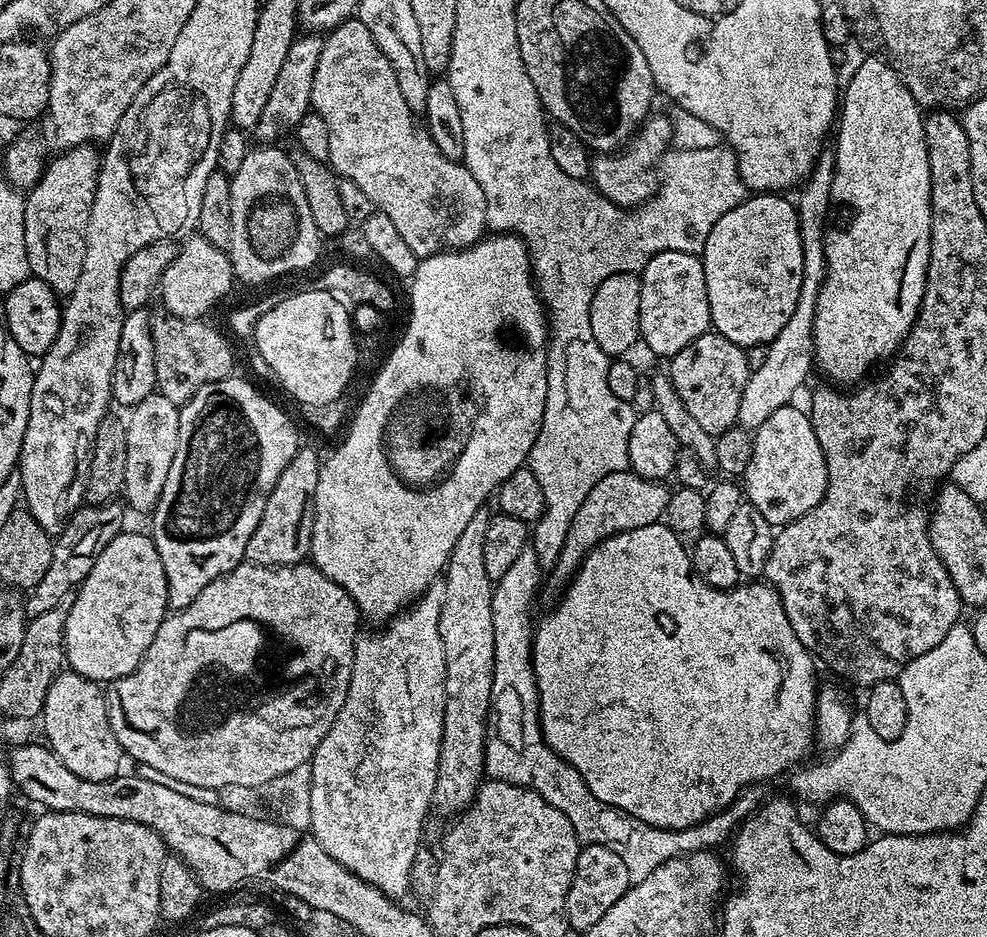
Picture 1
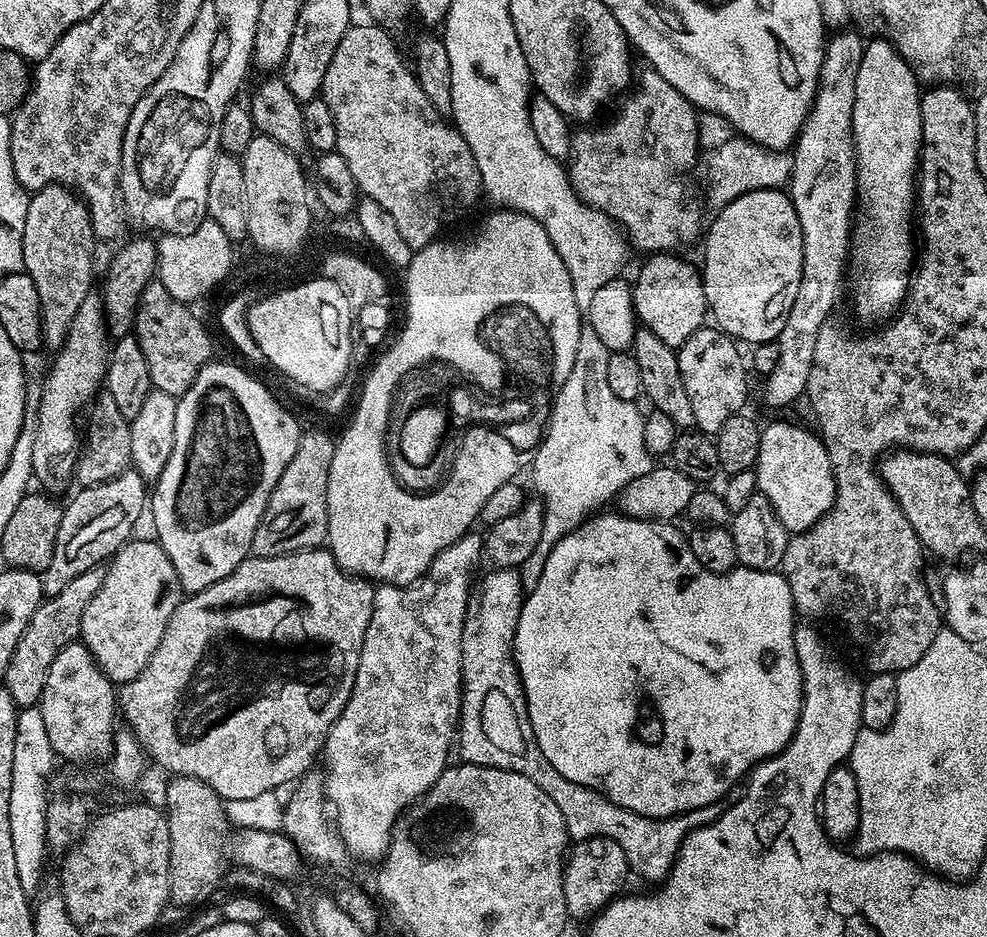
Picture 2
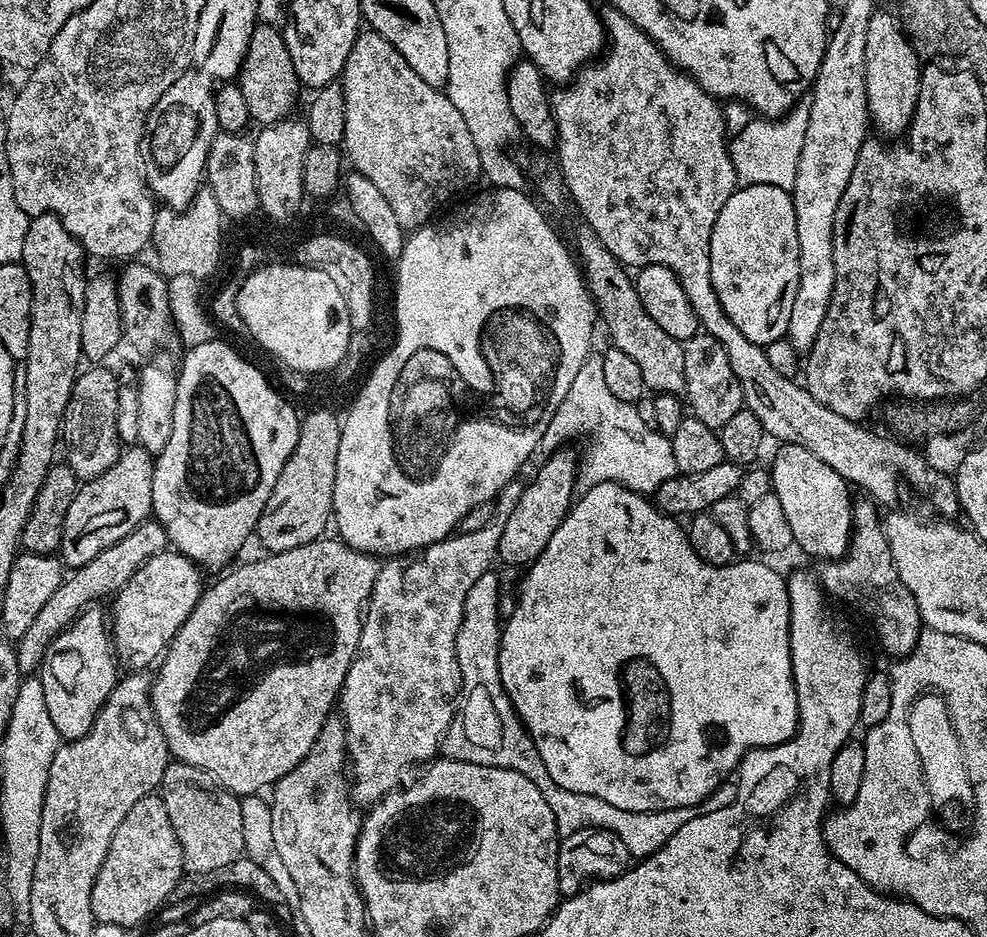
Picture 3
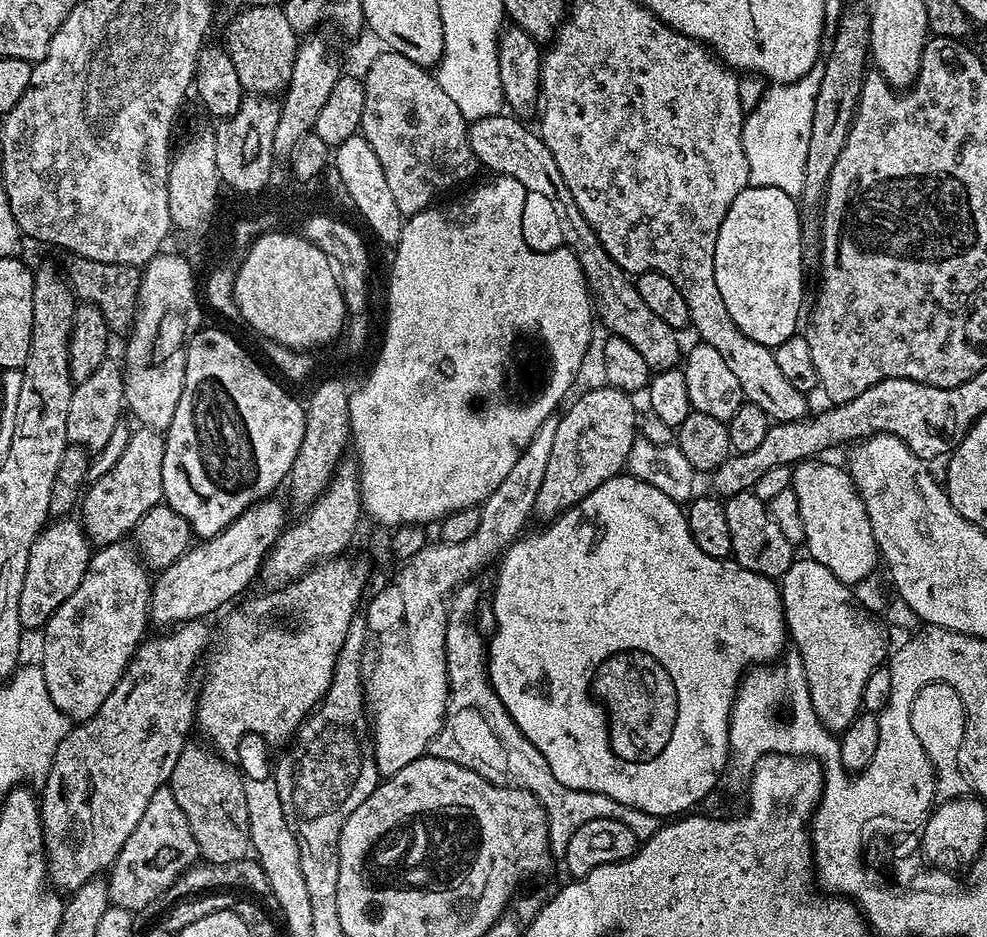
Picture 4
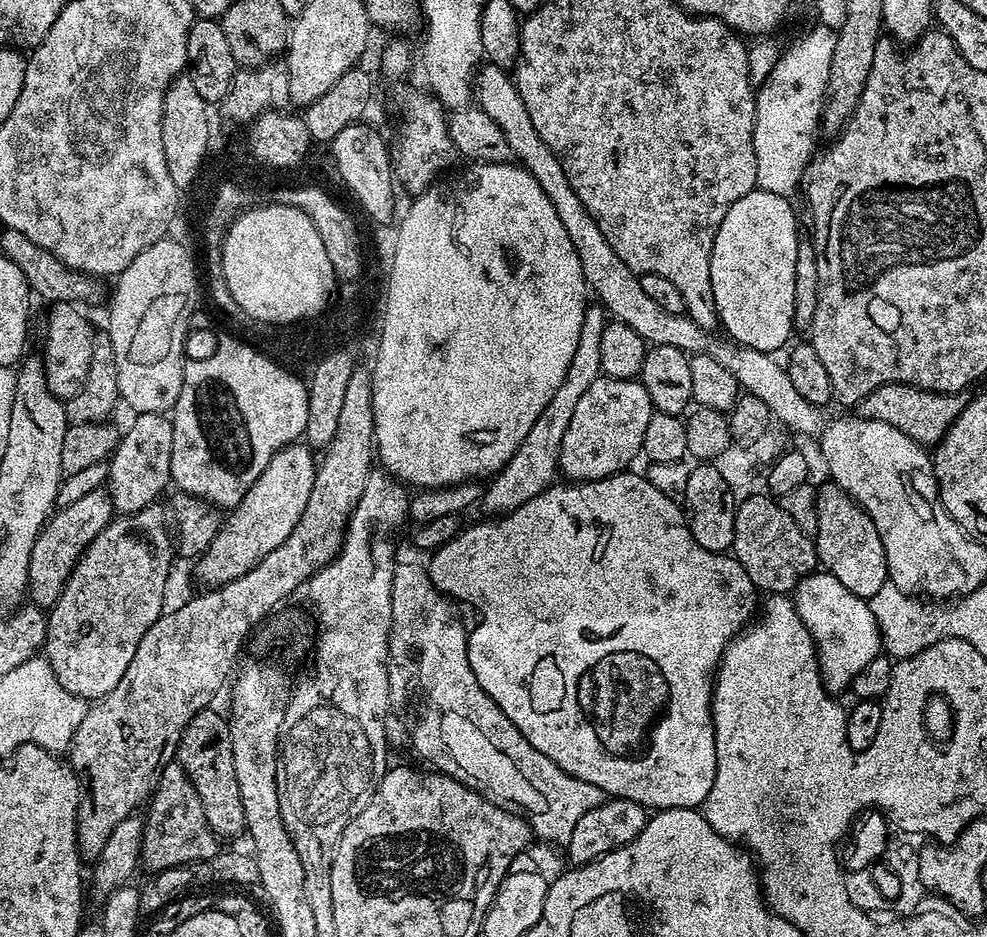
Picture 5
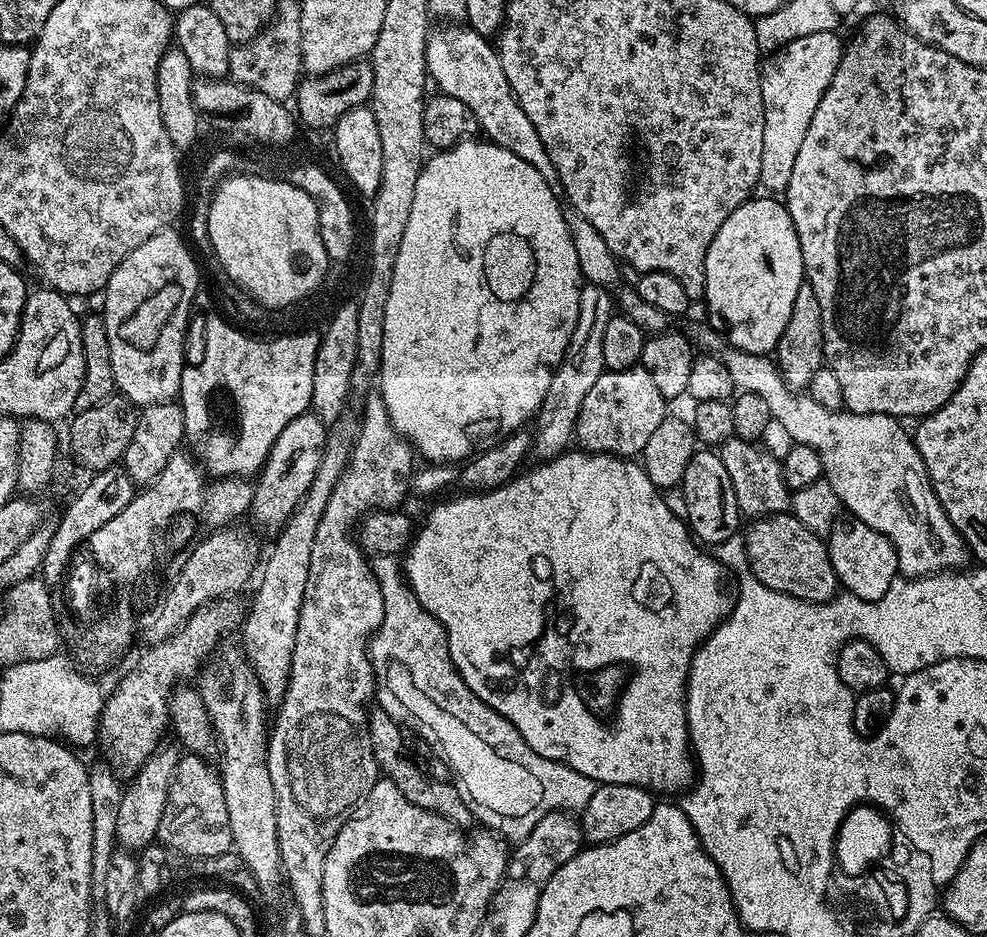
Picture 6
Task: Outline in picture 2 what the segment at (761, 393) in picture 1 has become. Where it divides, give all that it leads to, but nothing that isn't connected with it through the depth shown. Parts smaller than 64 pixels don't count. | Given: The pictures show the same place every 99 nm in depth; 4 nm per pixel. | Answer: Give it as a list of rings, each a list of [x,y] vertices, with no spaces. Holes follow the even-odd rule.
[[[840,30],[835,33],[836,36],[827,41],[824,45],[824,57],[822,58],[822,66],[818,74],[818,86],[816,87],[816,97],[812,100],[812,105],[808,111],[806,122],[802,126],[799,136],[796,138],[796,143],[791,149],[790,155],[792,158],[792,178],[790,181],[790,195],[792,205],[794,206],[794,214],[798,214],[798,226],[802,226],[802,282],[798,282],[798,298],[794,298],[794,306],[790,306],[790,314],[786,314],[786,326],[782,326],[779,337],[776,340],[778,346],[778,366],[774,366],[774,370],[763,381],[764,396],[768,399],[768,404],[772,408],[784,408],[787,404],[792,404],[796,399],[803,397],[806,393],[806,378],[810,378],[810,366],[814,362],[814,345],[818,342],[818,334],[822,330],[822,326],[833,315],[832,312],[836,308],[836,299],[840,296],[840,283],[845,283],[846,280],[846,261],[850,256],[850,233],[854,228],[854,216],[852,220],[852,204],[857,203],[856,198],[856,143],[852,141],[852,119],[854,118],[854,81],[858,78],[858,66],[862,66],[862,54],[864,53],[865,37],[856,30]]]

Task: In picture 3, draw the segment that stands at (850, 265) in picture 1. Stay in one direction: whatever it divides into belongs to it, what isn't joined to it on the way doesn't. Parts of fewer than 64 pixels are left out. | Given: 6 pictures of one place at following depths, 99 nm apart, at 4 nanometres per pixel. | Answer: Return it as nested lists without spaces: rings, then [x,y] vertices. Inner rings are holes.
[[[877,10],[870,18],[870,30],[866,30],[866,98],[868,99],[868,115],[871,123],[890,138],[899,137],[908,131],[908,124],[916,114],[916,103],[920,93],[920,73],[922,56],[917,52],[904,25],[897,13]]]

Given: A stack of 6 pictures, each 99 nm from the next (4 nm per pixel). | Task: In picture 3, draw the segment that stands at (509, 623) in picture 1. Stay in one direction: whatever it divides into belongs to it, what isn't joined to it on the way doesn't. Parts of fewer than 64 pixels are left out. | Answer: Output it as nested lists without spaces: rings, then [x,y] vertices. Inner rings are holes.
[[[489,570],[482,574],[482,578],[478,578],[478,582],[474,582],[474,587],[466,594],[464,617],[456,639],[462,695],[456,716],[444,736],[443,755],[450,760],[498,766],[526,774],[526,778],[530,778],[530,782],[542,790],[546,802],[550,802],[550,810],[554,810],[556,832],[562,838],[583,828],[601,828],[622,838],[622,846],[626,846],[629,857],[653,856],[662,846],[666,846],[666,842],[670,842],[670,834],[674,834],[678,826],[686,826],[690,818],[698,815],[697,809],[675,808],[661,812],[618,810],[618,806],[610,806],[610,802],[602,802],[602,798],[594,798],[594,794],[574,794],[558,786],[558,782],[550,778],[546,762],[542,762],[542,754],[538,754],[502,686],[502,678],[498,674],[501,631],[500,580],[495,576],[495,571]]]

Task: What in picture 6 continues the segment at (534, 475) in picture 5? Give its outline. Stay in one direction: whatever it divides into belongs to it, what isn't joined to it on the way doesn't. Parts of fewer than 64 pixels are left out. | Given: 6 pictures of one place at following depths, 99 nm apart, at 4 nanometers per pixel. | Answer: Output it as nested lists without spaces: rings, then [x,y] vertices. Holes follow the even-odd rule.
[[[585,283],[579,289],[576,298],[576,321],[574,330],[568,334],[566,354],[561,356],[560,365],[552,374],[552,385],[535,417],[534,435],[532,436],[531,455],[537,461],[553,460],[569,451],[576,431],[576,419],[582,410],[582,402],[586,394],[594,387],[594,382],[602,378],[605,372],[602,358],[602,338],[606,330],[606,322],[614,315],[614,296],[609,289],[597,284]]]

